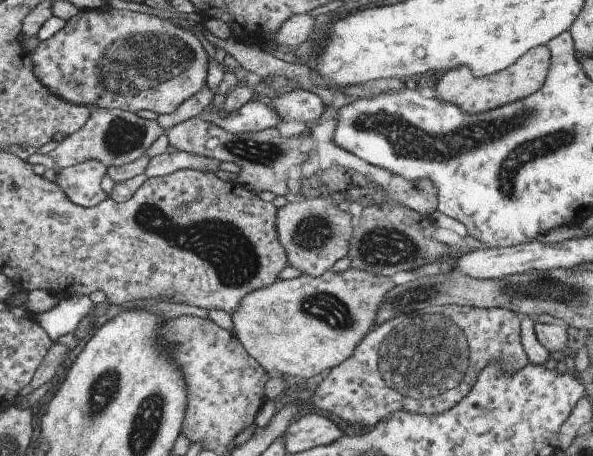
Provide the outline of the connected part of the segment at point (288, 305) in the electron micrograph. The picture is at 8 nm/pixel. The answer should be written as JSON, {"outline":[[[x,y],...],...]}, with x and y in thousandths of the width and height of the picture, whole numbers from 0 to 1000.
{"outline":[[[592,588],[575,599],[551,592],[538,607],[509,601],[486,614],[467,614],[406,656],[403,673],[388,689],[395,713],[391,730],[420,774],[420,783],[455,827],[470,822],[489,836],[528,827],[546,809],[578,796],[595,779],[599,761],[629,726],[629,704],[636,700],[639,669],[666,627],[663,612],[656,607]]]}

